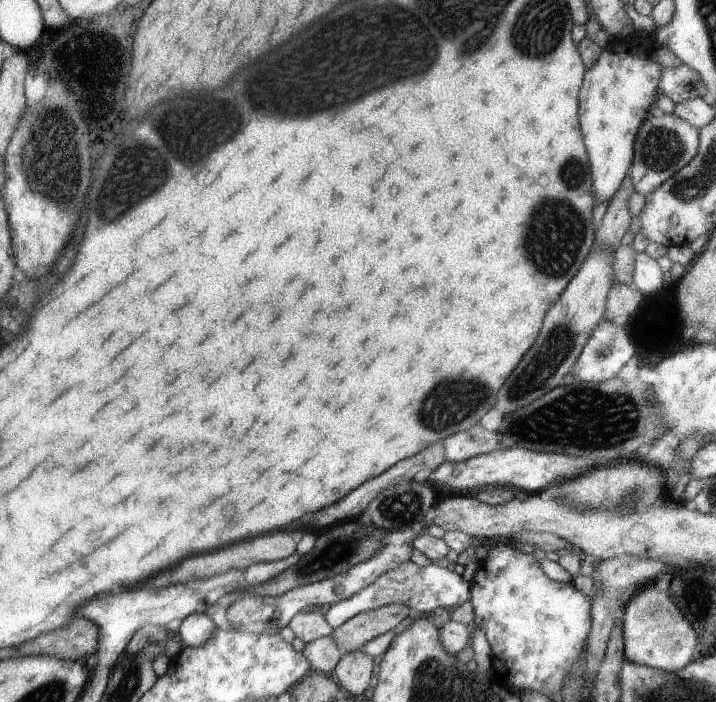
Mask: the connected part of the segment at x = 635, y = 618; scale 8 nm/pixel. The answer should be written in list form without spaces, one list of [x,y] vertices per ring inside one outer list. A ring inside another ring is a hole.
[[[651,584],[644,586],[627,602],[622,610],[621,620],[626,661],[675,673],[694,660],[698,636],[680,614],[668,592],[656,592]]]

